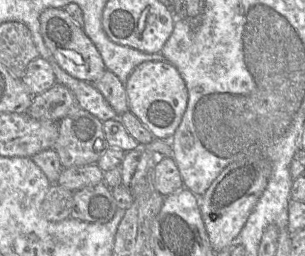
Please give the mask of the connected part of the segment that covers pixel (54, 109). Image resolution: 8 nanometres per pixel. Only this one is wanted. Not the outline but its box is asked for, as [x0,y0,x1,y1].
[26,83,75,121]

